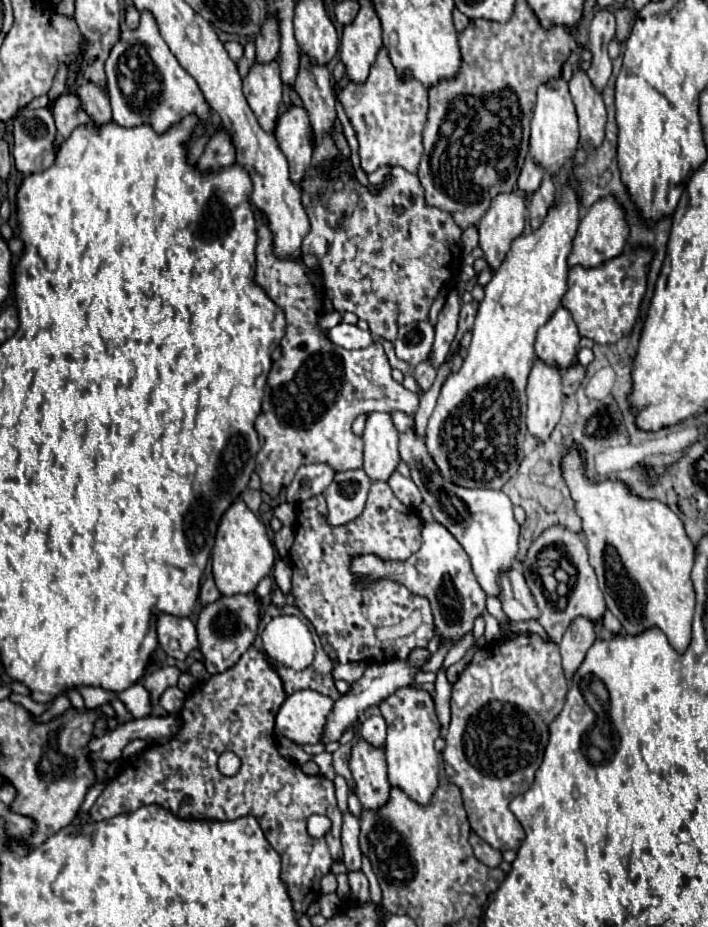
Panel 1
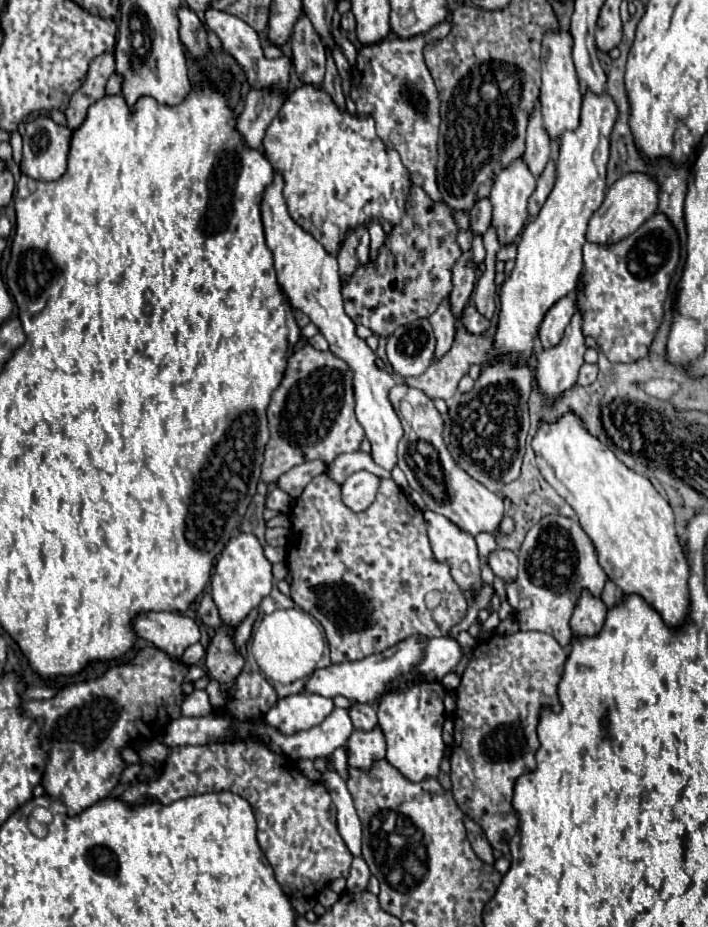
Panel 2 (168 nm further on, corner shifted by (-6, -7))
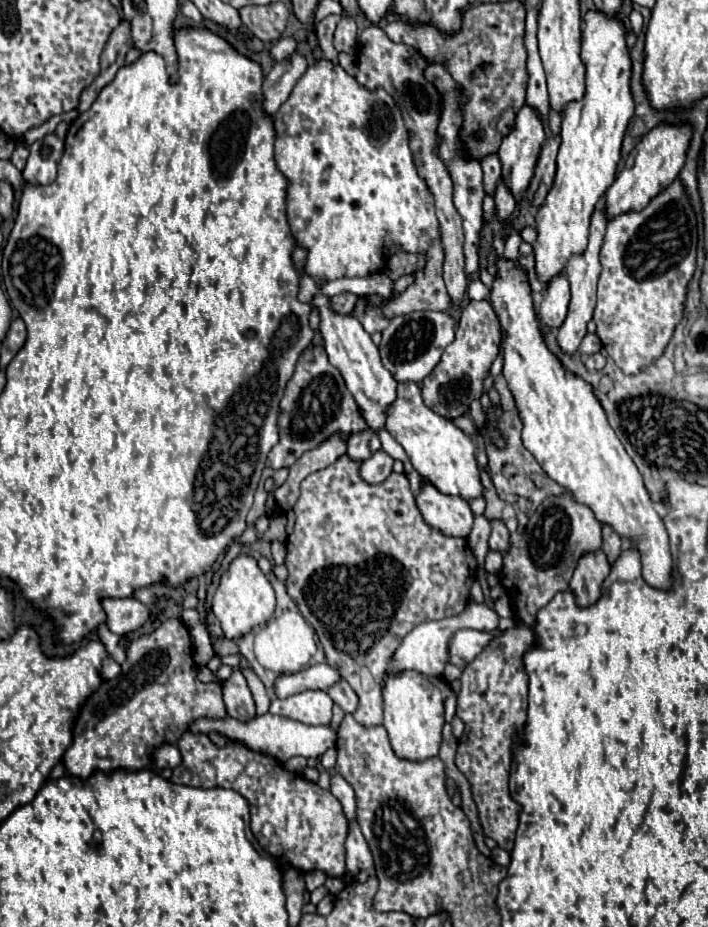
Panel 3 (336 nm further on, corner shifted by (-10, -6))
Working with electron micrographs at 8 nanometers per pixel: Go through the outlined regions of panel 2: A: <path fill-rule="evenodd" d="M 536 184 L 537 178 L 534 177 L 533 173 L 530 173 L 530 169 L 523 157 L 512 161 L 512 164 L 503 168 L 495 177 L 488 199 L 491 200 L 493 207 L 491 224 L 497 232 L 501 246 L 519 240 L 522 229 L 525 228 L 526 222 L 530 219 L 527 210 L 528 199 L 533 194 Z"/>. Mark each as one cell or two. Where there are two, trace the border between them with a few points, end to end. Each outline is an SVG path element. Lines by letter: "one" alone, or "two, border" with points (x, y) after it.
A: one

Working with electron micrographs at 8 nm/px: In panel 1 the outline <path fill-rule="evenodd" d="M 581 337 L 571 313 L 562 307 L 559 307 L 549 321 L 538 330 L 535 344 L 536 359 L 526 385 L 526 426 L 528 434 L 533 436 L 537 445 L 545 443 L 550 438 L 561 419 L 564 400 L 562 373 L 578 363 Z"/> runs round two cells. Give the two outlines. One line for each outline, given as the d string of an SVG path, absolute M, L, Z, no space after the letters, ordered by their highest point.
M559 307L538 330L536 359L565 373L568 367L578 363L581 337L571 313L566 308Z
M535 359L526 385L526 426L537 445L545 443L562 415L562 372Z

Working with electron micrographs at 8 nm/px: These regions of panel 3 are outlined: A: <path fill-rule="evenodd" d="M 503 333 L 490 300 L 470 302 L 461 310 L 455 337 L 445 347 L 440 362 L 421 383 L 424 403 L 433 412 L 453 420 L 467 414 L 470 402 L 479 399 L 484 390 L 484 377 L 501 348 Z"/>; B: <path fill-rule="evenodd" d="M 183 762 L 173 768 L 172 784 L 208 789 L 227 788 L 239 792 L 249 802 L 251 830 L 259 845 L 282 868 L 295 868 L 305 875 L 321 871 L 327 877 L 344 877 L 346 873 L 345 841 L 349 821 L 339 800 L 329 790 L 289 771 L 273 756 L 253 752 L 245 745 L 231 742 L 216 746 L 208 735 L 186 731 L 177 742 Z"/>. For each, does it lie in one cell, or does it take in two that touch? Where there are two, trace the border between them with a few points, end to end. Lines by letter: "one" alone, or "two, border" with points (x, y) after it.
A: one
B: one

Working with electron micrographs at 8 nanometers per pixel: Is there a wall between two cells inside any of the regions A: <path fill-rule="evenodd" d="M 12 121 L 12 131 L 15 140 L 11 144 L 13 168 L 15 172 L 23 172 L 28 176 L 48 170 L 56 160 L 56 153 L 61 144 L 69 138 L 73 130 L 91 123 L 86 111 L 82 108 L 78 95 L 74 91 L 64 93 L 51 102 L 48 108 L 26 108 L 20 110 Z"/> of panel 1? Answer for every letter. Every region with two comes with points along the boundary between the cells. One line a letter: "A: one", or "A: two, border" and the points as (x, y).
A: two, border (51, 107), (51, 116), (55, 127), (53, 144), (57, 148)

